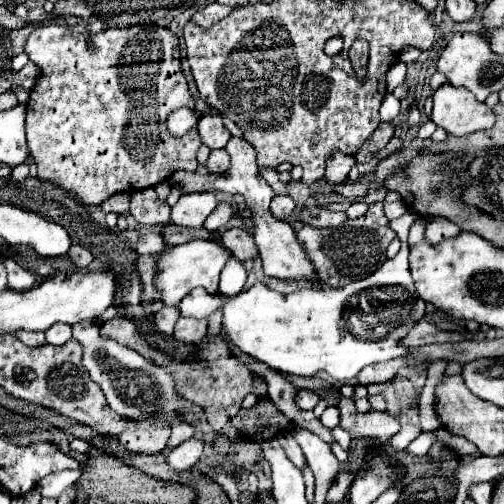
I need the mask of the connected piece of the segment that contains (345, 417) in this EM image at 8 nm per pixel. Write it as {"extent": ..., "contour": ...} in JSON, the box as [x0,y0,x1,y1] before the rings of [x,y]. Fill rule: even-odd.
{"extent":[335,392,399,443],"contour":[[[341,392],[335,396],[337,410],[340,412],[339,425],[349,434],[356,434],[362,438],[374,438],[381,443],[388,441],[395,432],[399,432],[399,422],[389,416],[387,412],[359,412],[351,398],[345,398]]]}

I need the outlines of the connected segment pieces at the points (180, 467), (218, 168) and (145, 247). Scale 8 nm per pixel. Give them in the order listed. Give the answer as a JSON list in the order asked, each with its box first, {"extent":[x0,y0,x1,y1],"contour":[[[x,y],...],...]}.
[{"extent":[167,438,203,472],"contour":[[[191,438],[187,442],[181,442],[179,446],[175,446],[169,454],[167,454],[167,464],[177,470],[177,472],[183,472],[183,470],[189,470],[193,468],[199,458],[203,454],[203,440],[197,440],[197,438]]]},{"extent":[207,150,229,172],"contour":[[[211,150],[207,158],[209,172],[225,172],[229,168],[229,154],[225,150]]]},{"extent":[137,232,165,254],"contour":[[[147,232],[137,240],[137,254],[159,254],[163,250],[165,242],[159,232]]]}]

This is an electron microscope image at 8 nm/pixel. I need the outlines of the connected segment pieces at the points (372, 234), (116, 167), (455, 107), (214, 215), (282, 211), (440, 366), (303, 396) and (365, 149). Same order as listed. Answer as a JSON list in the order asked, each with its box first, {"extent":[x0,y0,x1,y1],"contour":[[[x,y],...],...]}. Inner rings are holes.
[{"extent":[297,202,397,286],"contour":[[[381,202],[371,204],[365,216],[345,220],[337,228],[315,228],[305,224],[297,232],[297,238],[299,242],[303,242],[307,254],[311,256],[311,262],[315,264],[319,278],[327,286],[345,286],[369,276],[383,264],[383,260],[387,260],[385,250],[395,240],[395,236],[397,234],[389,228],[389,220],[383,214]]]},{"extent":[25,24,201,206],"contour":[[[139,24],[129,26],[129,28],[107,28],[103,32],[97,32],[93,36],[93,44],[89,46],[85,36],[79,34],[79,30],[71,32],[69,28],[63,28],[63,26],[39,26],[29,36],[29,40],[25,44],[25,52],[31,58],[31,62],[35,62],[41,68],[41,80],[37,80],[35,88],[31,90],[29,102],[27,102],[27,148],[29,148],[29,154],[35,162],[35,166],[37,166],[37,178],[53,182],[55,186],[59,186],[67,192],[75,192],[85,204],[97,206],[97,204],[103,204],[115,192],[137,192],[143,188],[151,188],[151,186],[167,180],[177,170],[195,172],[195,168],[197,168],[195,154],[201,144],[197,130],[191,128],[183,138],[173,138],[173,136],[169,136],[167,126],[165,126],[169,112],[173,112],[175,108],[181,108],[181,106],[189,106],[189,108],[193,106],[193,98],[187,92],[187,82],[185,82],[185,76],[183,76],[181,64],[179,64],[179,58],[181,58],[179,42],[169,28],[139,26]]]},{"extent":[431,84,495,136],"contour":[[[443,84],[433,92],[433,112],[431,120],[445,128],[447,134],[465,136],[477,130],[491,128],[495,122],[493,112],[467,88],[455,88],[451,84]]]},{"extent":[203,202,235,232],"contour":[[[221,202],[221,204],[217,204],[217,208],[207,216],[207,220],[205,220],[203,226],[205,226],[207,230],[211,230],[211,232],[217,232],[217,230],[221,230],[221,228],[233,218],[233,214],[235,214],[233,206],[227,204],[227,202]]]},{"extent":[271,196,295,220],"contour":[[[273,196],[271,200],[271,214],[279,220],[291,216],[293,208],[295,208],[295,202],[291,200],[291,196]]]},{"extent":[427,360,447,382],"contour":[[[437,360],[437,362],[429,364],[429,370],[427,370],[427,378],[429,378],[431,382],[437,382],[437,380],[443,376],[445,368],[447,368],[447,362],[445,362],[445,360]]]},{"extent":[295,390,319,410],"contour":[[[299,390],[295,396],[295,404],[301,410],[313,410],[317,402],[319,402],[319,396],[313,390]]]},{"extent":[355,122,393,162],"contour":[[[389,122],[379,124],[377,130],[359,148],[359,152],[355,154],[355,160],[357,162],[369,162],[391,138],[393,138],[393,124],[389,124]]]}]

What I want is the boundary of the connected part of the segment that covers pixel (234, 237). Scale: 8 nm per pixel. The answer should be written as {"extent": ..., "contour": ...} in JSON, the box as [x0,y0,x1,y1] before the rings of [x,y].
{"extent":[221,228,259,262],"contour":[[[231,228],[231,230],[225,230],[221,234],[221,242],[225,248],[229,248],[233,252],[233,256],[241,262],[247,262],[247,260],[255,260],[259,256],[257,252],[257,246],[253,242],[253,236],[245,230],[239,230],[239,228]]]}

